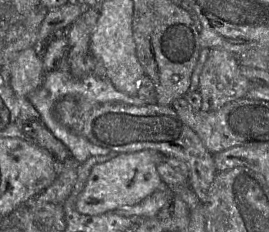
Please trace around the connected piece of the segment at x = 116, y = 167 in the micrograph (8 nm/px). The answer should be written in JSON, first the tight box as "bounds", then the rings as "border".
{"bounds":[77,150,163,215],"border":[[[152,150],[117,153],[114,158],[95,165],[83,191],[78,196],[77,211],[83,215],[99,215],[140,203],[163,185],[157,171],[161,156]]]}

